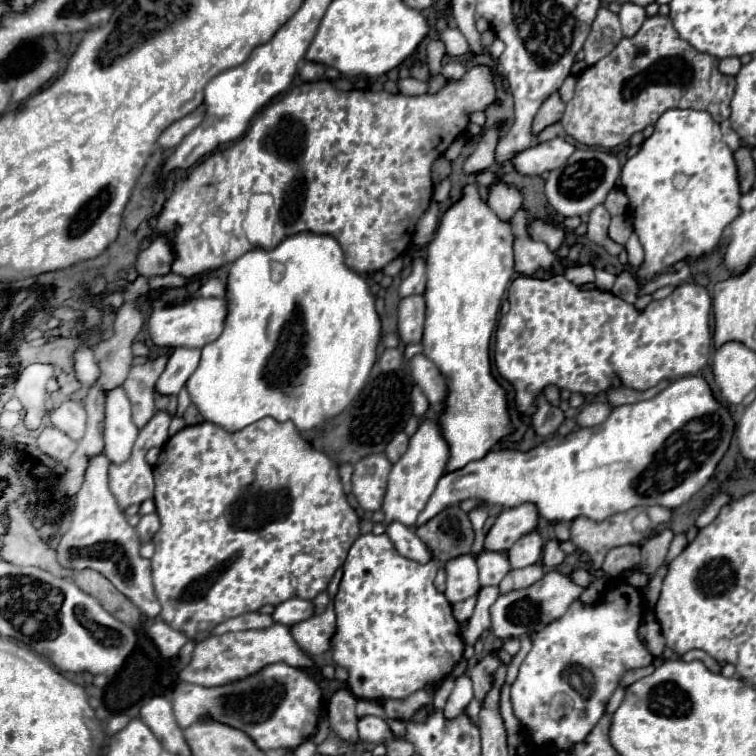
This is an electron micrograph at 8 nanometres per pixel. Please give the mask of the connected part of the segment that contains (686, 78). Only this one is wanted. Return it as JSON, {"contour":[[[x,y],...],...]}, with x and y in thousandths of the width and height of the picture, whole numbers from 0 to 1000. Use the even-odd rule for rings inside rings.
{"contour":[[[858,22],[853,25],[845,44],[835,52],[824,49],[819,60],[795,81],[787,83],[787,89],[776,89],[766,102],[761,112],[761,128],[750,136],[747,152],[742,157],[750,179],[755,179],[761,187],[771,192],[792,192],[792,194],[816,194],[819,189],[832,187],[832,181],[843,173],[851,173],[856,165],[866,165],[869,157],[882,144],[925,144],[940,149],[940,155],[954,163],[964,155],[964,134],[970,128],[972,104],[959,102],[948,91],[951,78],[919,67],[909,54],[898,52],[898,44],[890,38],[890,30],[885,22]]]}

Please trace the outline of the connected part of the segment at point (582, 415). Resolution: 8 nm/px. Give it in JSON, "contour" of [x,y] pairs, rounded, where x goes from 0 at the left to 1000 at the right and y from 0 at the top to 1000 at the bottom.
{"contour":[[[795,530],[779,533],[766,544],[761,557],[766,565],[784,565],[784,562],[792,562],[795,557],[800,557],[800,552],[806,552],[806,546],[808,546],[806,533],[795,533]]]}

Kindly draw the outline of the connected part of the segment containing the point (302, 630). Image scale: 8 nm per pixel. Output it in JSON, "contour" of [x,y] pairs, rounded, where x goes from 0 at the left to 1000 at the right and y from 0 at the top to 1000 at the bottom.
{"contour":[[[448,751],[438,766],[433,783],[437,790],[437,796],[430,806],[430,811],[425,813],[414,813],[406,821],[398,821],[393,827],[385,829],[385,837],[390,843],[390,848],[409,864],[409,866],[425,866],[430,861],[438,858],[438,845],[446,835],[443,827],[443,806],[442,790],[447,783],[448,771],[454,761],[454,753]]]}

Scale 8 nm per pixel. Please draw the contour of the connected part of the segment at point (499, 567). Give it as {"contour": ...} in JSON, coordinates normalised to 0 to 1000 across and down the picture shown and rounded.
{"contour":[[[639,729],[636,734],[631,734],[631,750],[634,750],[634,771],[639,776],[660,774],[673,755],[673,742],[663,731]]]}

